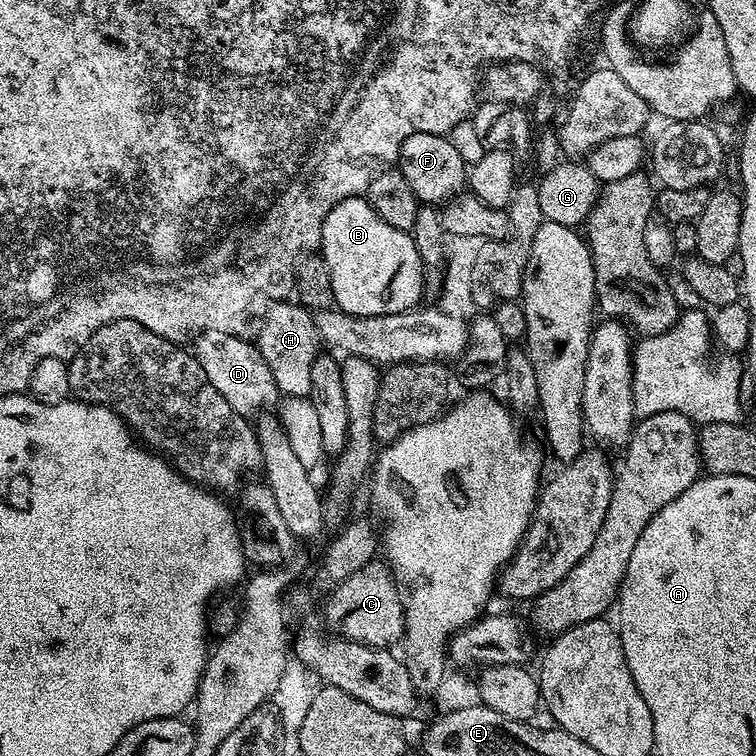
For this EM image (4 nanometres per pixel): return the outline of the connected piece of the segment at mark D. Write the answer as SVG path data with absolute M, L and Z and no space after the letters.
M200 334L195 337L196 340L196 348L194 347L194 355L196 360L202 366L202 370L206 370L206 378L210 378L210 386L214 386L214 390L218 390L218 394L222 394L222 398L226 398L226 402L230 402L230 406L232 407L233 412L237 412L239 416L245 418L252 418L255 417L257 414L255 412L260 412L263 408L268 408L277 403L278 400L278 393L276 390L276 383L274 382L274 378L270 374L270 366L266 366L266 362L262 358L262 354L260 353L260 349L256 347L255 343L249 342L247 344L247 339L244 336L222 336L219 337L215 334Z

